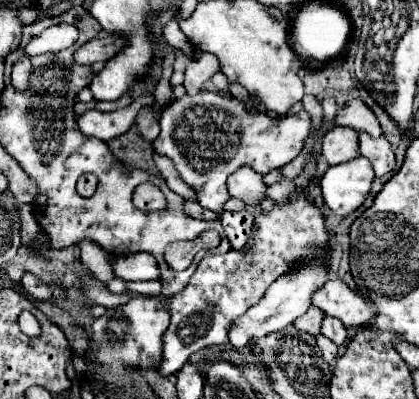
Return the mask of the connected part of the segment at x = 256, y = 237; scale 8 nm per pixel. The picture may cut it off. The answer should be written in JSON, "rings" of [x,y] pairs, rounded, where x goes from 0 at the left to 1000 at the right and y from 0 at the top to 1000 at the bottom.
{"rings":[[[752,431],[737,466],[704,471],[704,481],[695,486],[685,511],[656,506],[647,531],[613,526],[609,531],[609,571],[613,576],[599,581],[594,602],[585,607],[585,617],[575,627],[547,627],[542,637],[523,637],[523,642],[513,642],[513,637],[484,642],[484,652],[475,657],[446,722],[437,722],[437,732],[408,742],[403,752],[408,807],[403,807],[399,837],[389,837],[389,912],[379,912],[379,922],[370,922],[384,942],[418,937],[451,902],[451,892],[480,872],[513,867],[513,862],[542,862],[537,852],[542,852],[551,807],[561,797],[570,797],[594,767],[613,762],[632,742],[632,727],[642,722],[642,712],[656,707],[656,697],[704,682],[709,657],[718,667],[723,647],[742,642],[757,622],[780,617],[785,581],[776,571],[776,546],[771,546],[771,531],[747,506],[747,476],[752,476],[752,466],[761,466],[761,451],[766,451],[766,436]]]}

